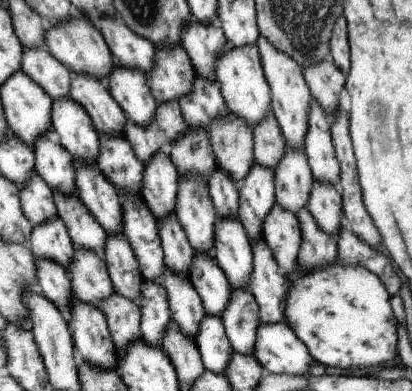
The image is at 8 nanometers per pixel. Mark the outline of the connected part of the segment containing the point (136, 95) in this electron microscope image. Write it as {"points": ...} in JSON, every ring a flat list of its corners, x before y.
{"points":[[114,63,104,85,128,121,137,126,151,122,156,100,151,96,144,72]]}

